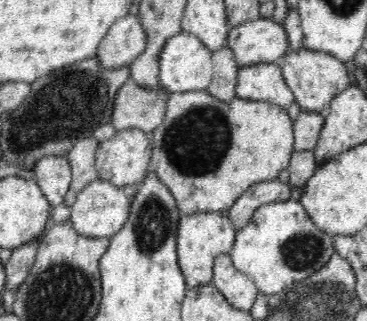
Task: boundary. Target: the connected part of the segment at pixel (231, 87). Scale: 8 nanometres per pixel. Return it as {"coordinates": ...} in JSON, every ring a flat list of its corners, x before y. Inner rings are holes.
{"coordinates":[[222,47,213,52,214,72,210,84,206,87,209,95,221,101,230,102,236,98,238,65,230,47]]}

